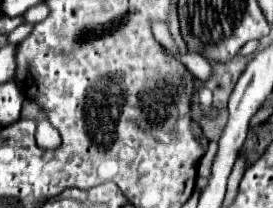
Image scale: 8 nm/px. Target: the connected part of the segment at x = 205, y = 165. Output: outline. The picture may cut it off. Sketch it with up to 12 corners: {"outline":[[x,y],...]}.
{"outline":[[210,141],[198,163],[198,175],[210,175],[218,144]]}

